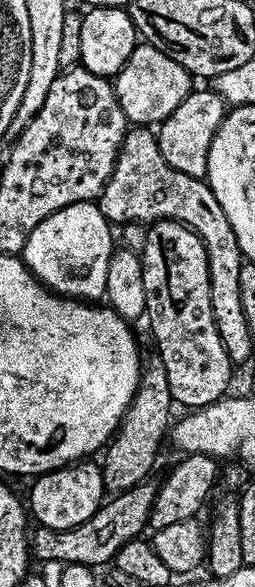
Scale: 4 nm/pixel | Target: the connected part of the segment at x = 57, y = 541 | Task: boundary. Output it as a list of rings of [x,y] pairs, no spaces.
[[[145,480],[134,488],[119,491],[96,509],[89,522],[83,522],[69,530],[55,530],[37,525],[30,534],[31,557],[35,561],[37,558],[40,562],[60,562],[59,564],[93,568],[104,565],[107,567],[124,545],[141,537],[145,533],[144,529],[149,529],[157,489],[155,481],[152,483],[152,480]]]

